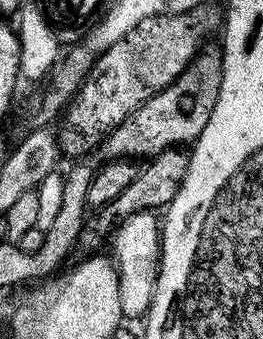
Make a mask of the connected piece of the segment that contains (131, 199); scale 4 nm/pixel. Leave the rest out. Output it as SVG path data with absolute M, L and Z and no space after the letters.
M177 148L156 154L153 158L147 159L137 169L134 181L121 192L118 200L110 200L110 204L99 207L97 214L100 215L93 222L91 219L84 229L80 231L79 245L81 247L98 245L104 237L107 239L113 233L114 228L119 226L123 219L129 218L131 214L137 214L143 210L156 212L159 211L159 206L160 209L169 206L186 176L189 157L190 154L187 149Z

